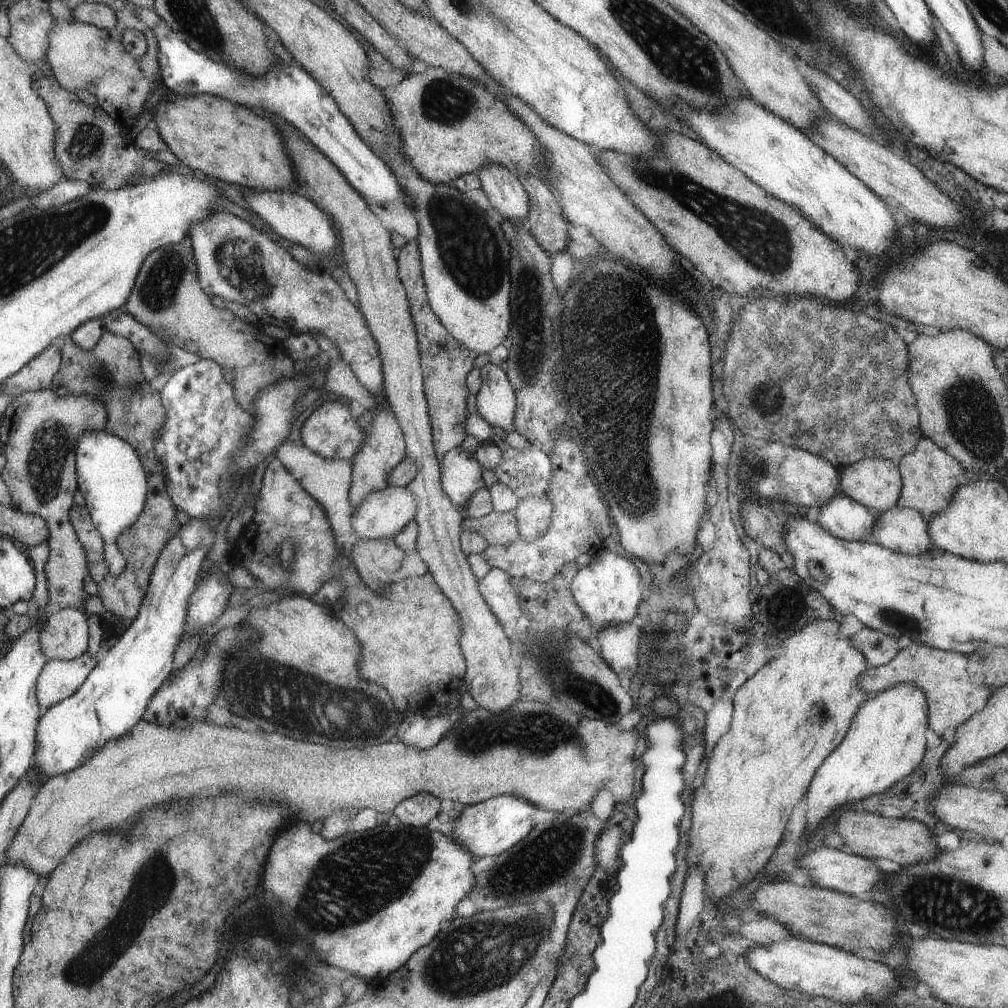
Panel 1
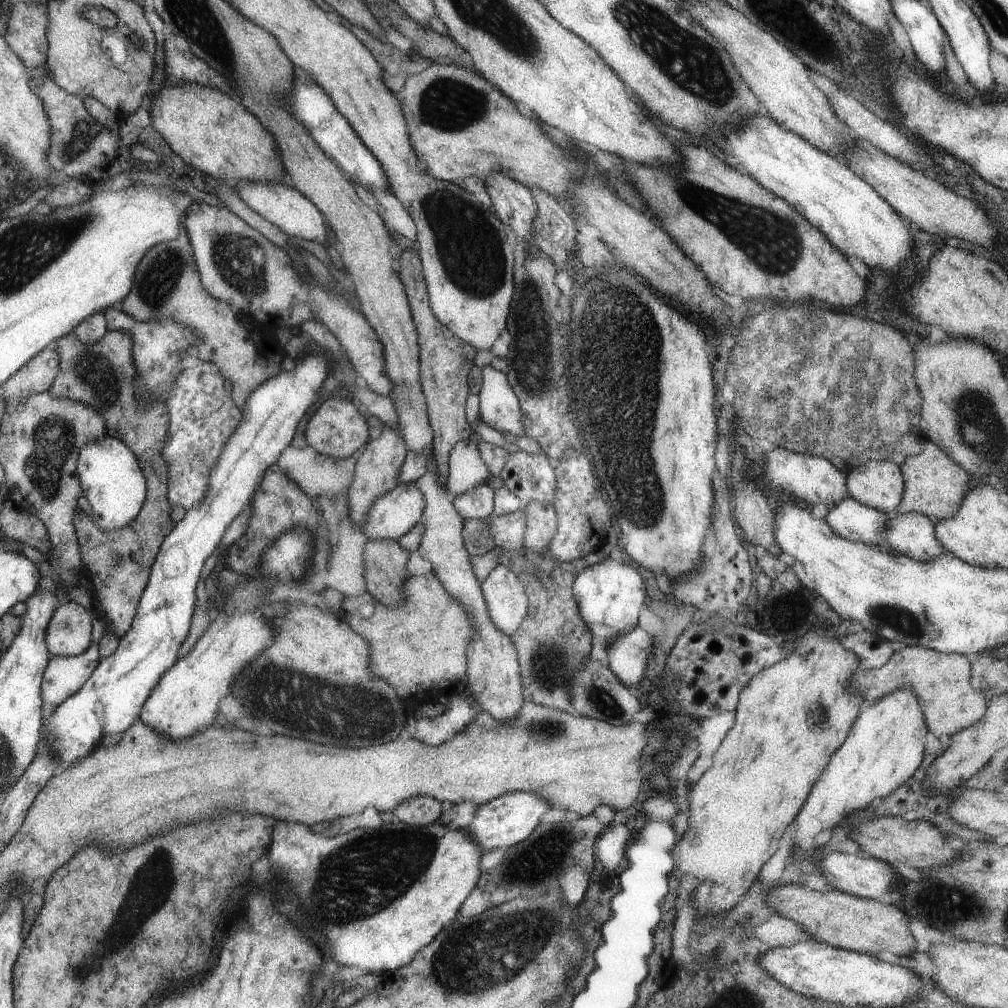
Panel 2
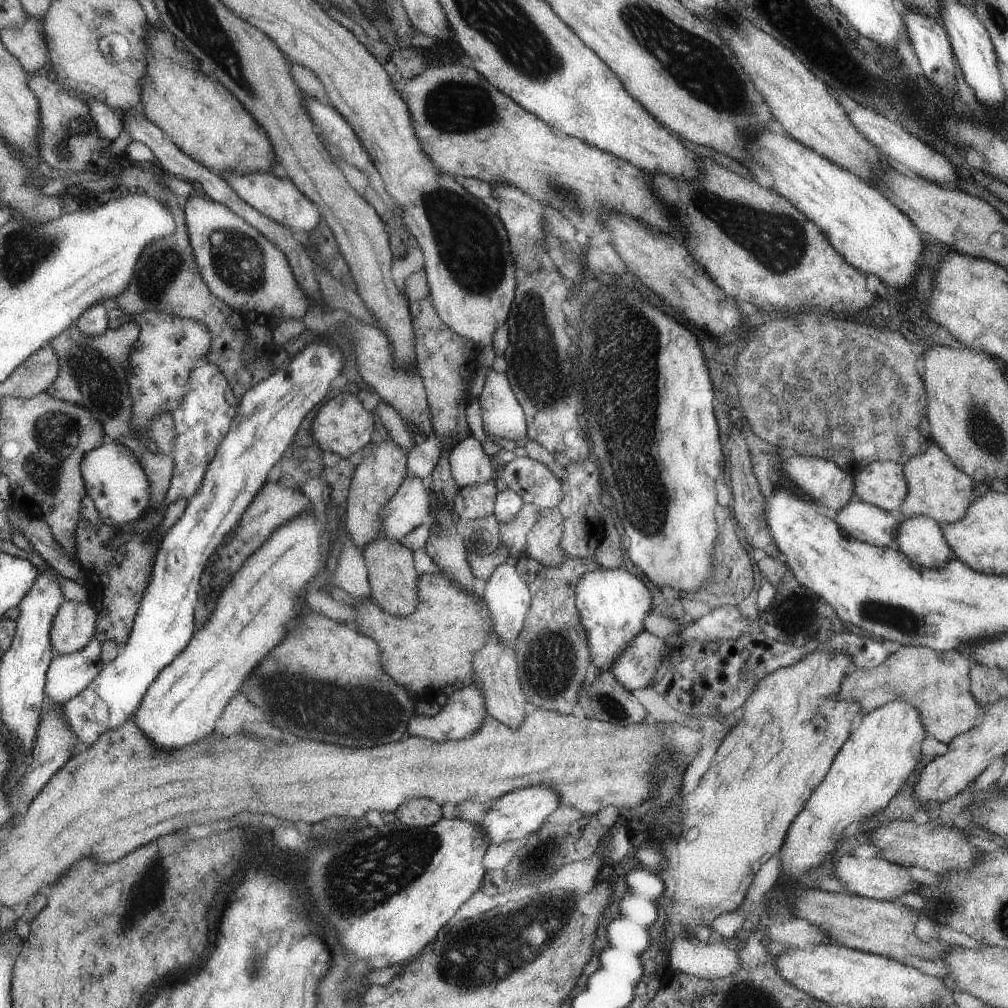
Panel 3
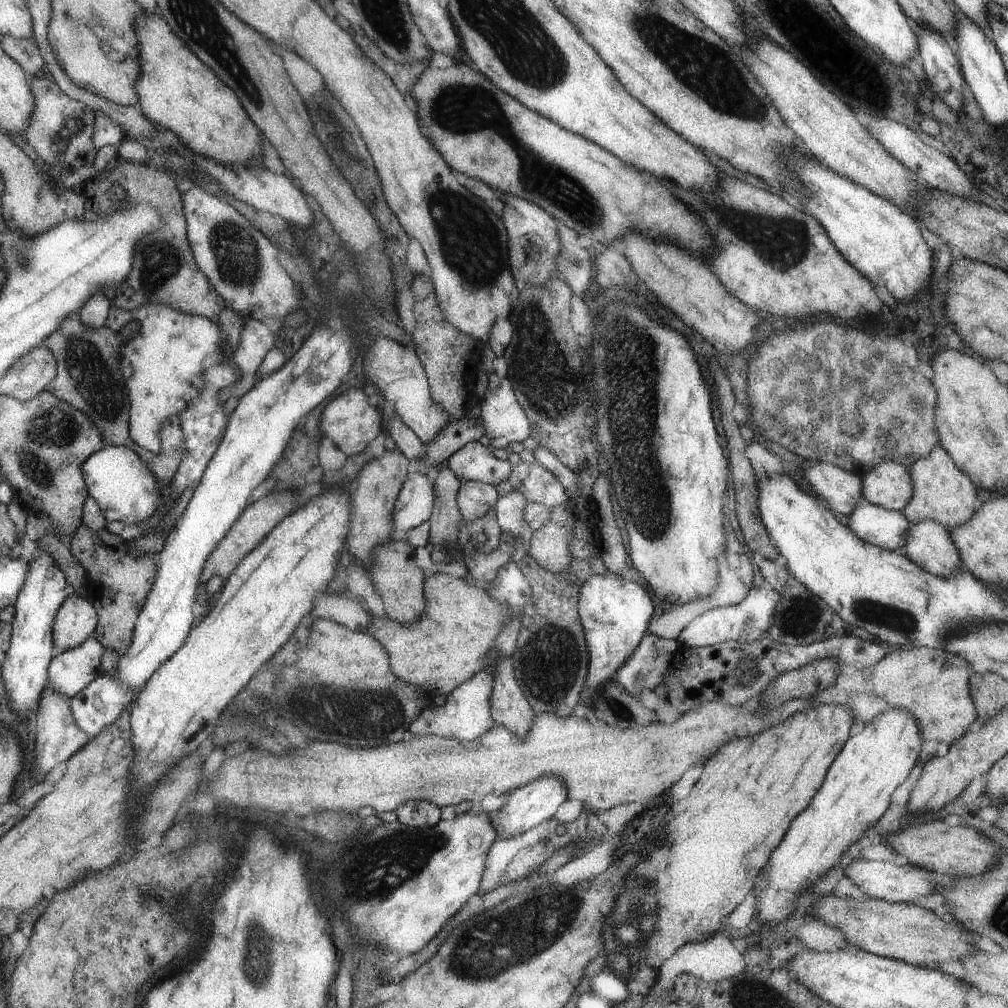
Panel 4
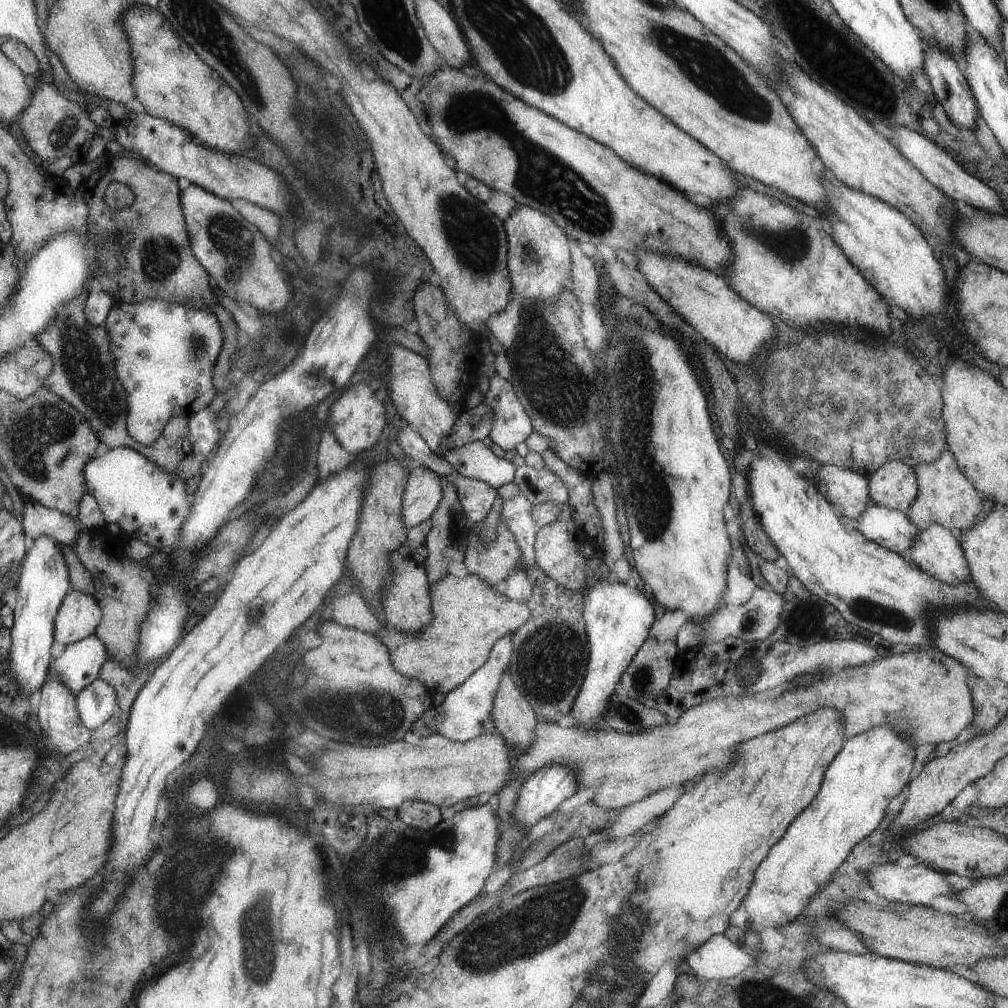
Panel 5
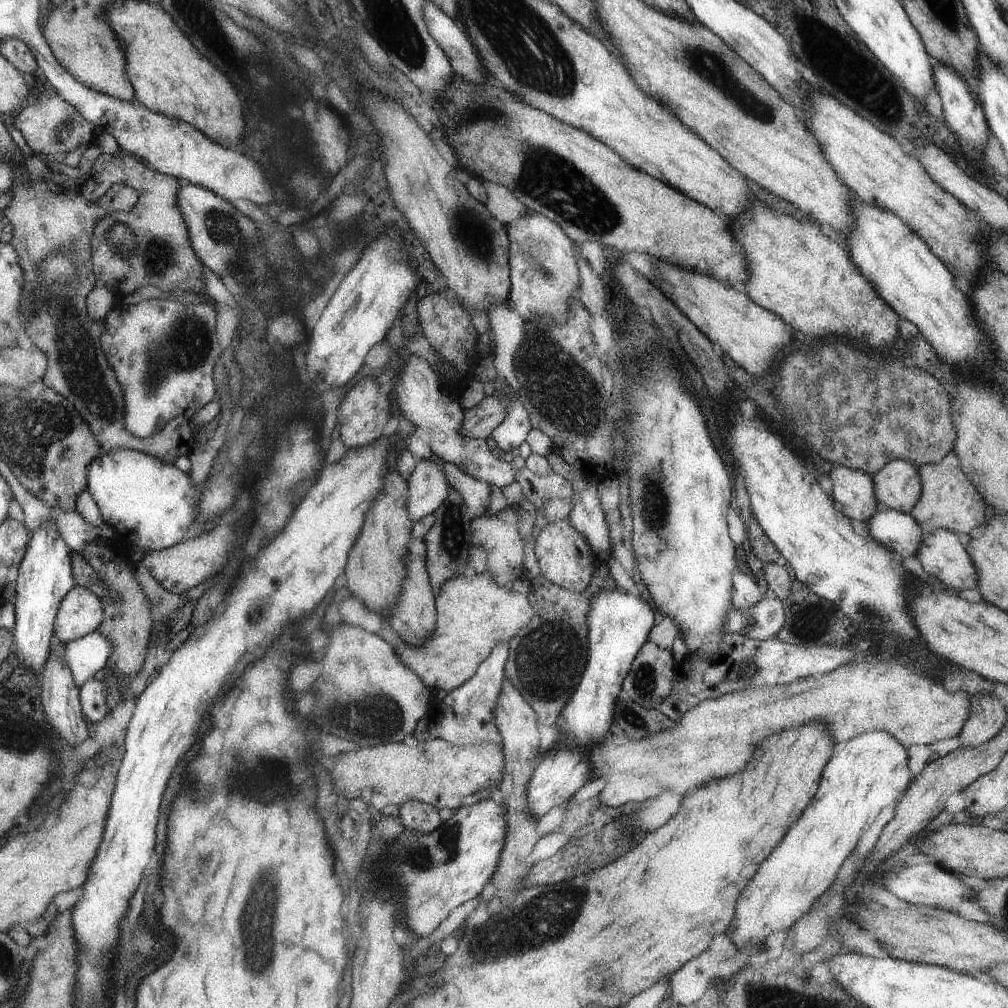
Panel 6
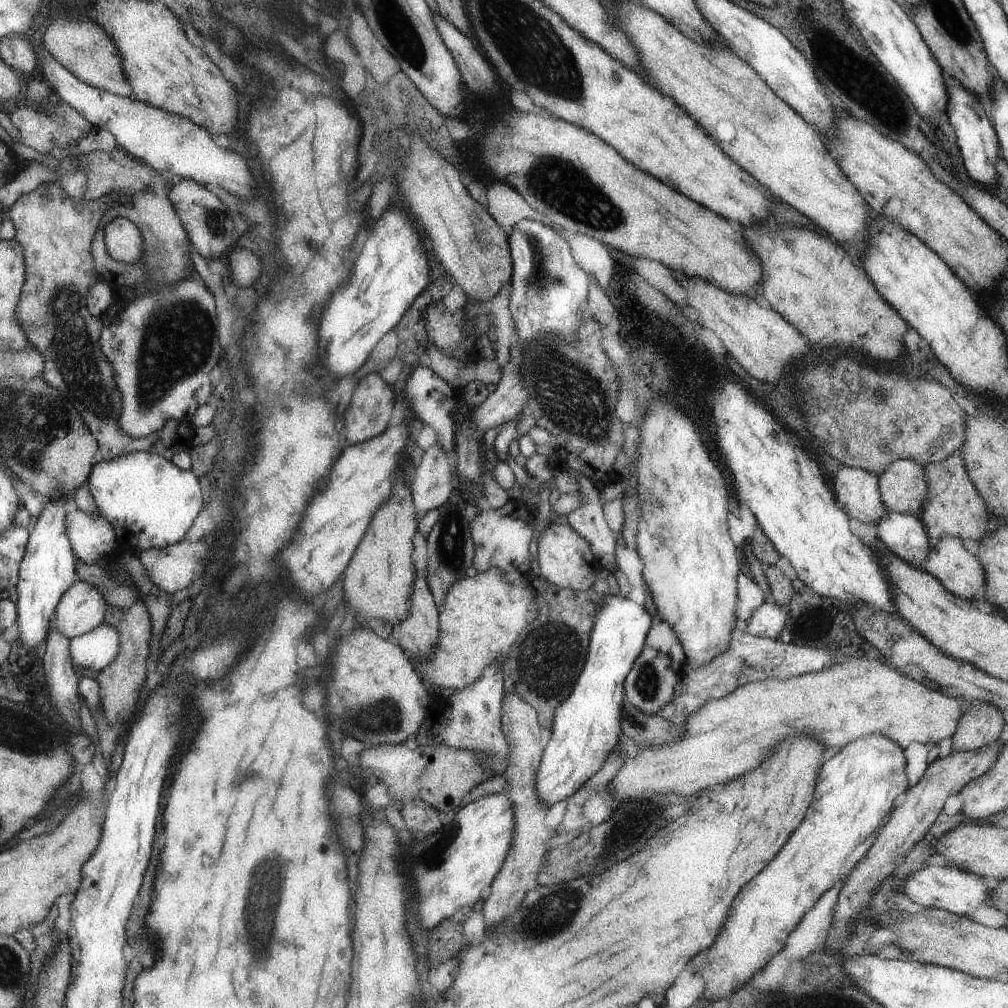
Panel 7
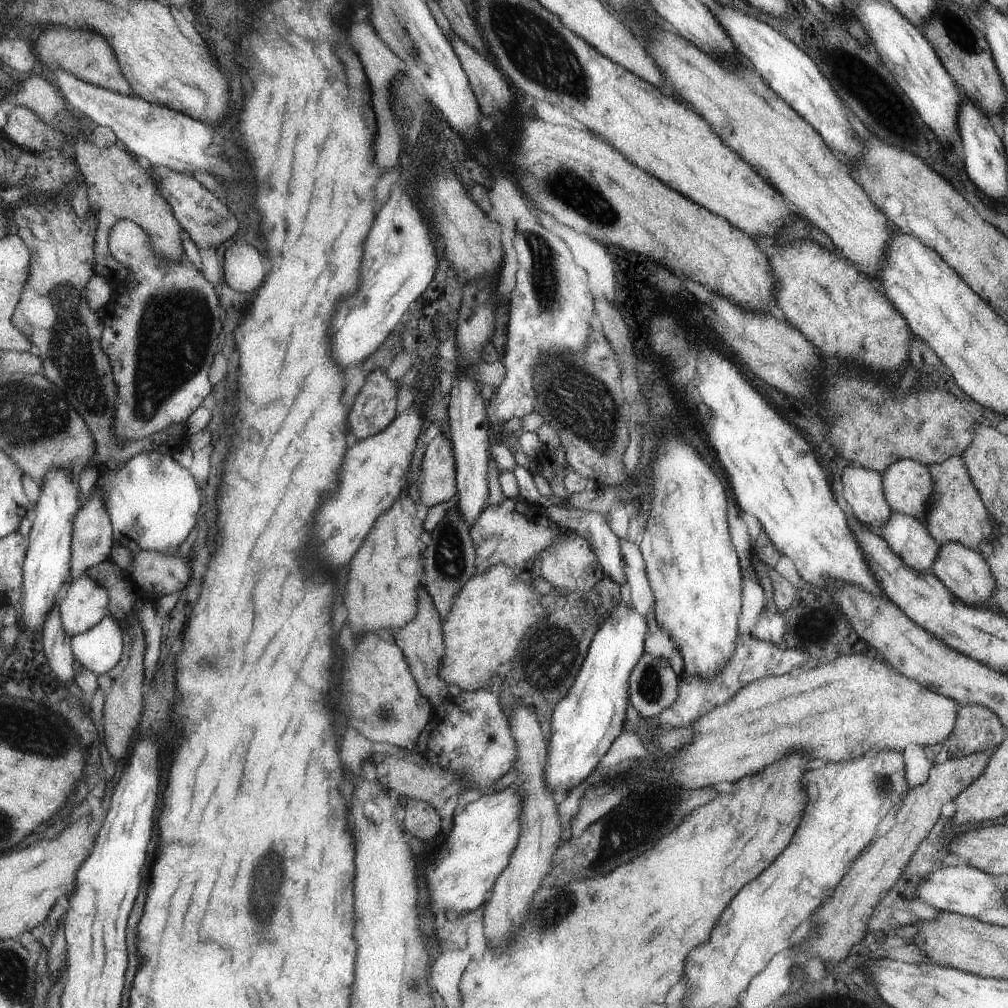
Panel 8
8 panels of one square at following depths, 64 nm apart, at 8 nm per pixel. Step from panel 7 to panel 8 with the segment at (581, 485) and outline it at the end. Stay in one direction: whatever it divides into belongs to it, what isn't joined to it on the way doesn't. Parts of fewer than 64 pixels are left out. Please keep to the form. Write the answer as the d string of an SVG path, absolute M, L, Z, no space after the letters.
M561 505L547 507L546 512L548 520L559 530L570 531L587 540L603 568L603 574L615 583L626 582L618 538L609 530L605 515L598 511L567 509Z

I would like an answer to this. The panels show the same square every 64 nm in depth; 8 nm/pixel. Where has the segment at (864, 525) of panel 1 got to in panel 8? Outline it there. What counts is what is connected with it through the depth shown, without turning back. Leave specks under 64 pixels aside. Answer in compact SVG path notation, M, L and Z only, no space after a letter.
M893 513L888 521L879 526L878 533L905 564L921 573L930 573L939 544L929 534L922 520Z

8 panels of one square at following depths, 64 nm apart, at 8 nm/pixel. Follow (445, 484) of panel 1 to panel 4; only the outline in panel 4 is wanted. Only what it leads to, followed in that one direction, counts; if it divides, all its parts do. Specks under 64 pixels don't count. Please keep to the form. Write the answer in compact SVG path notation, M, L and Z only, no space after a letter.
M476 440L458 448L445 462L460 481L479 481L492 484L494 487L507 480L511 472L508 459L495 458L490 447L484 447Z

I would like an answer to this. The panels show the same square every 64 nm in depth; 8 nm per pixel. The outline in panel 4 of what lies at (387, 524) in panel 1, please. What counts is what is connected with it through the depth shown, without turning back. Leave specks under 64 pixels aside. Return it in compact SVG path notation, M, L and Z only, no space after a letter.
M419 471L409 472L397 497L393 526L397 530L408 531L427 521L432 514L435 500L433 482Z

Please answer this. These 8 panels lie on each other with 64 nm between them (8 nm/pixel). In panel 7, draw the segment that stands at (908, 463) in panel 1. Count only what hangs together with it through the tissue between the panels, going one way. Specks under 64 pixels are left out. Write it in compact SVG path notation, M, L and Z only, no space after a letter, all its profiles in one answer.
M951 454L939 463L927 464L924 474L926 475L927 494L921 510L915 516L923 524L929 540L950 535L959 539L970 538L978 542L979 534L985 530L985 524L987 524L986 504L983 504L976 488L972 486L959 454Z

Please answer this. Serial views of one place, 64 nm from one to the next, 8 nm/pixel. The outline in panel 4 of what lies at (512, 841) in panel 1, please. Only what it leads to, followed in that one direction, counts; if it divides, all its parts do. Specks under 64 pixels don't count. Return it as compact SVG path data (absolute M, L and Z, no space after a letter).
M545 774L541 778L537 778L517 787L513 792L507 792L503 798L503 804L497 814L489 815L492 820L492 826L496 830L497 838L513 838L519 833L524 833L526 830L532 829L540 824L545 819L550 819L557 806L568 798L568 787L561 778L557 778L555 774Z

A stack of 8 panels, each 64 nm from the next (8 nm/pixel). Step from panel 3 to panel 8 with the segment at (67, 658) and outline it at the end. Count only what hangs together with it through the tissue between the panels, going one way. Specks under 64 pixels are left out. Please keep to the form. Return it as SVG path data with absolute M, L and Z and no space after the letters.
M108 616L93 629L73 637L72 650L76 661L87 670L98 676L109 673L121 661L122 629Z

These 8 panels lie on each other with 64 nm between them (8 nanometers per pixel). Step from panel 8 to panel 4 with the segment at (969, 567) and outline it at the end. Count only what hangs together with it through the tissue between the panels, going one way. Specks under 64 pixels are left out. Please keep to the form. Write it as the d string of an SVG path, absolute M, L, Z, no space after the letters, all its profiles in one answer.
M933 520L910 524L905 534L905 556L933 576L951 576L964 566L952 534Z

